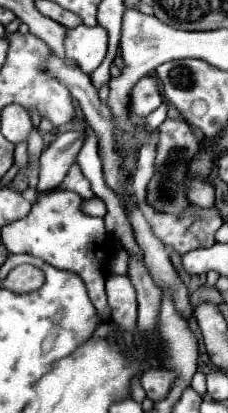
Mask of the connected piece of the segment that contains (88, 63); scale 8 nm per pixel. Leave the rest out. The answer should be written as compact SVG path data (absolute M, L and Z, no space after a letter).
M85 24L71 28L67 30L65 50L67 56L73 58L83 72L93 74L93 70L103 62L107 52L107 30L99 24L93 28Z

